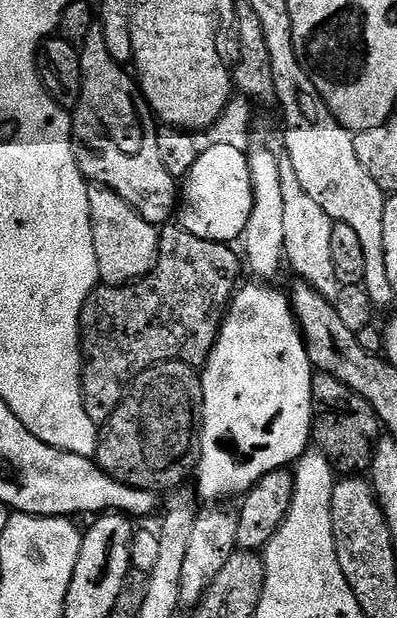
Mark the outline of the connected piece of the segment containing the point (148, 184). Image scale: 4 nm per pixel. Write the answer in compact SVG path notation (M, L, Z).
M94 25L79 50L83 89L71 111L79 169L86 180L119 193L148 223L168 224L179 207L179 183L167 173L159 157L158 120L149 110L136 78L111 57L100 26Z

